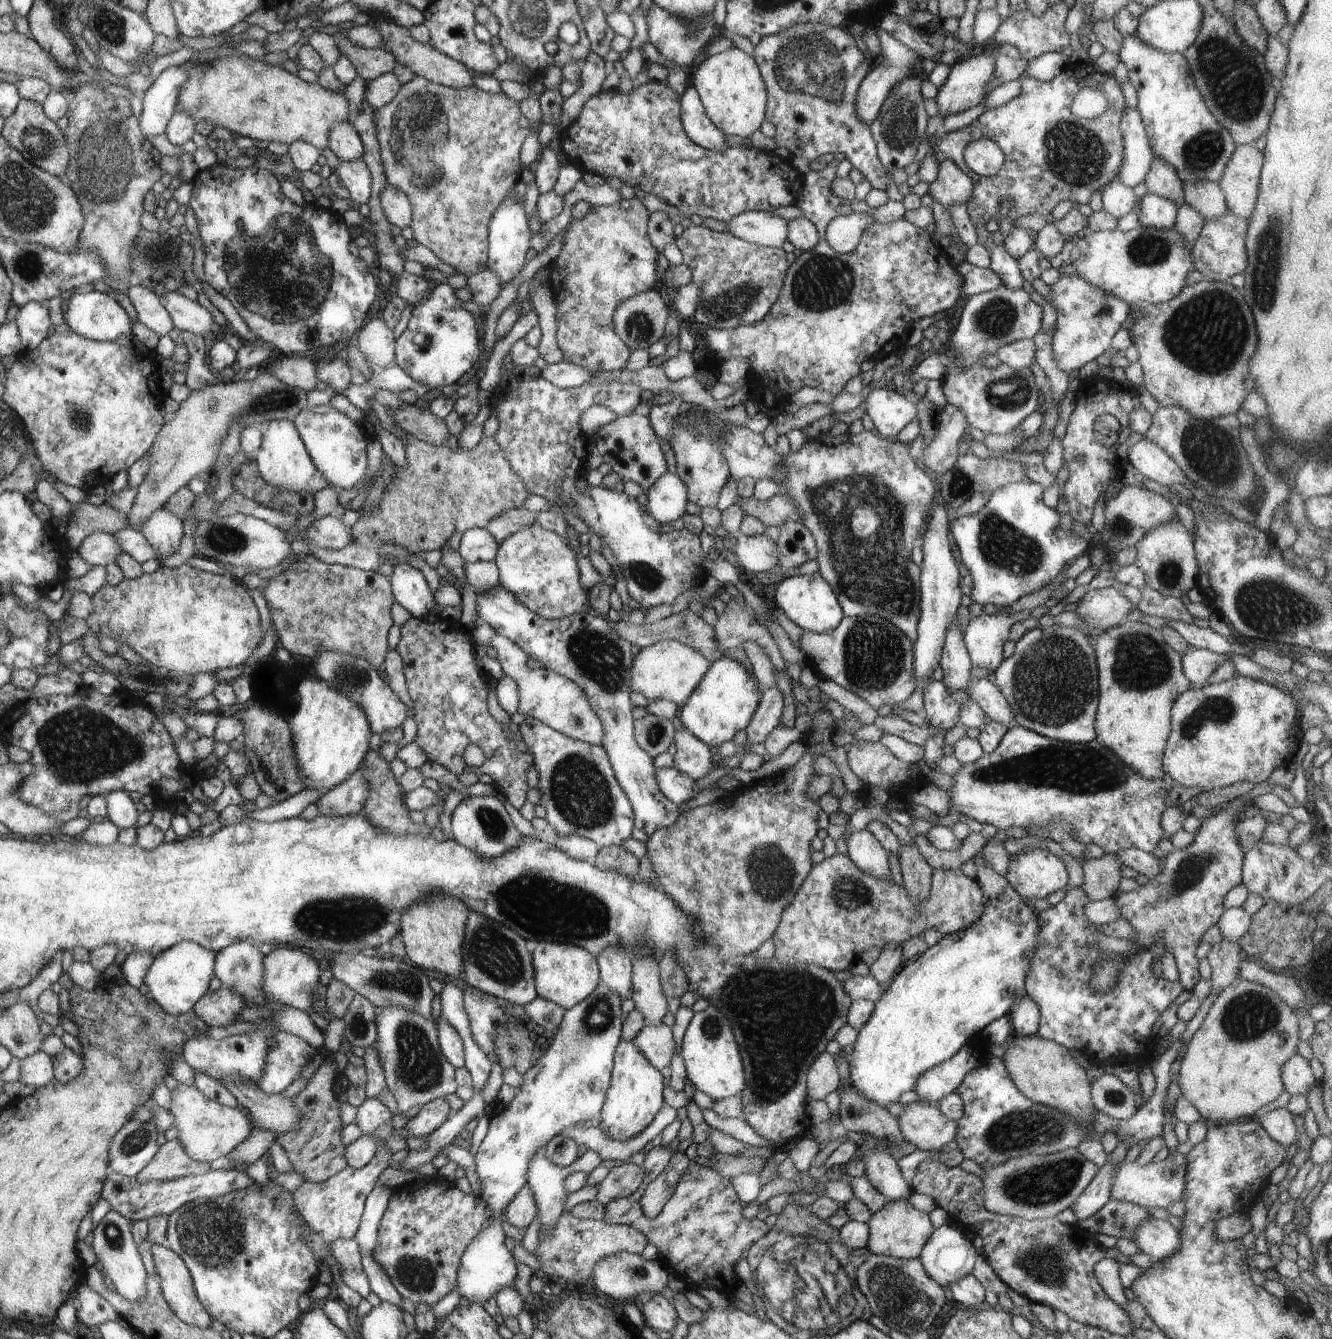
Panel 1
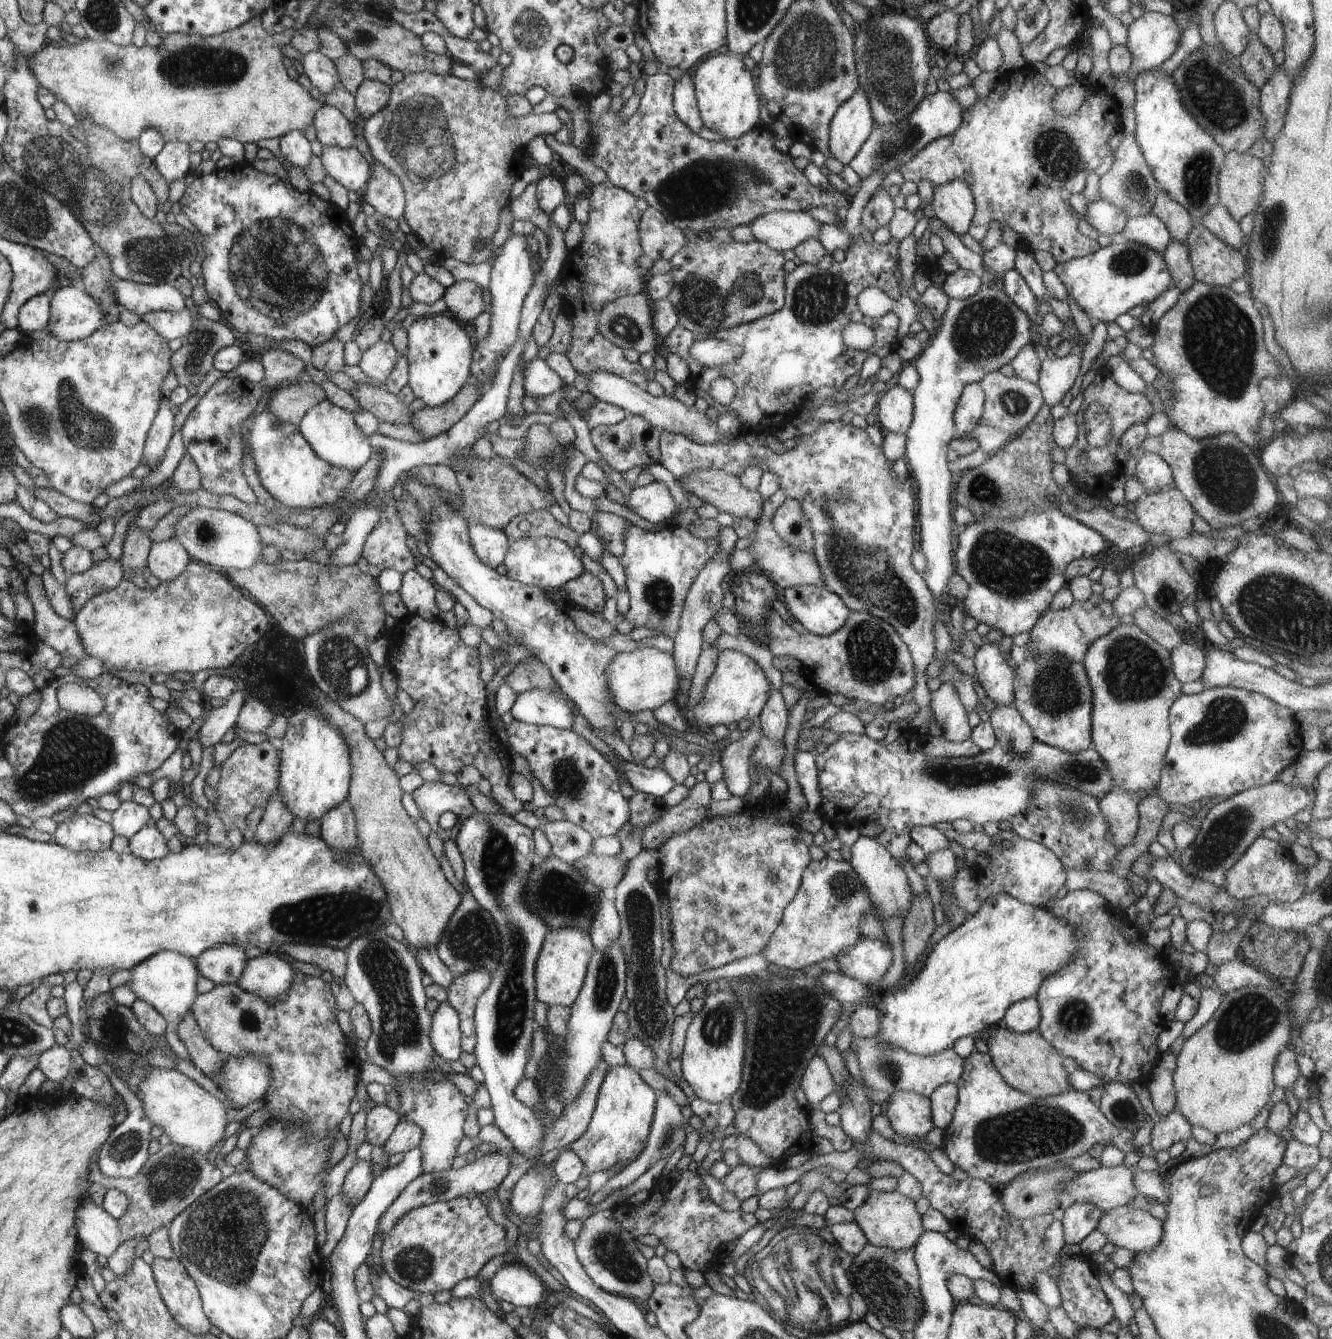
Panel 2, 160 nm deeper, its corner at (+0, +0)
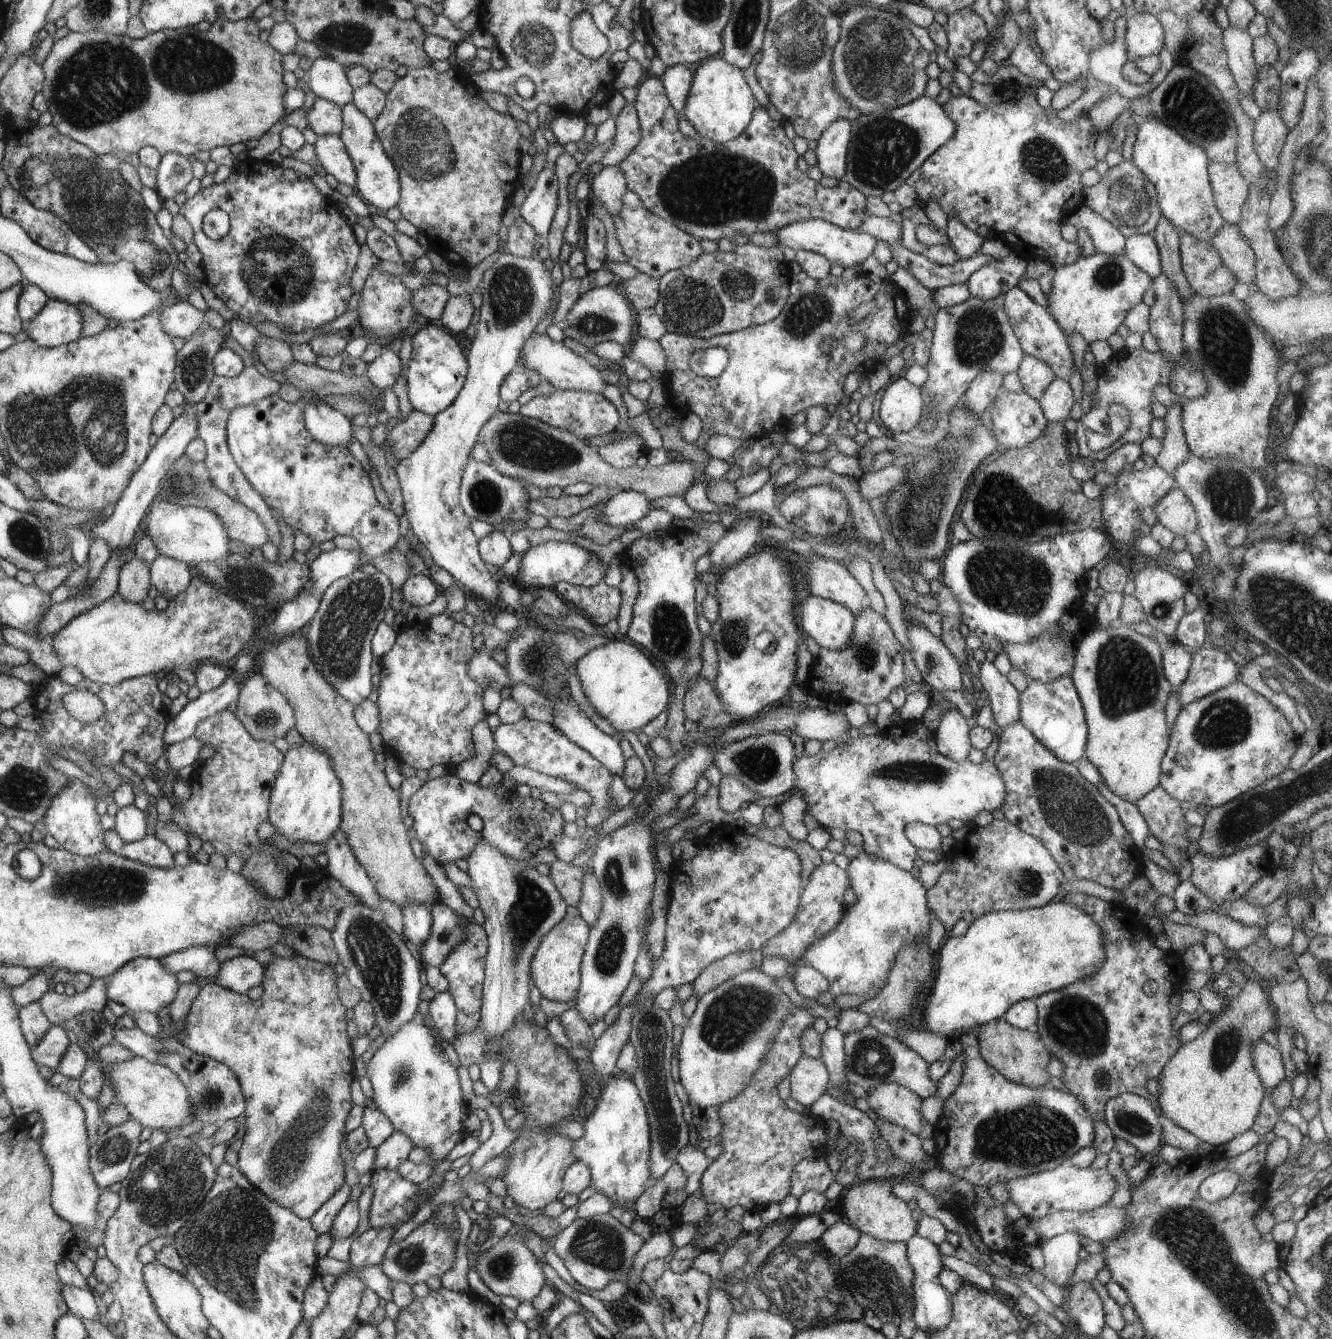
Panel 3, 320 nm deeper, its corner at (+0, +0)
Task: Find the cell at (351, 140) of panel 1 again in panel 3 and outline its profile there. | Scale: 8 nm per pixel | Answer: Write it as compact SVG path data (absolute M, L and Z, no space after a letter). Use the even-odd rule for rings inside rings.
M317 98L307 111L306 118L310 128L320 135L338 135L344 126L342 106L334 101Z

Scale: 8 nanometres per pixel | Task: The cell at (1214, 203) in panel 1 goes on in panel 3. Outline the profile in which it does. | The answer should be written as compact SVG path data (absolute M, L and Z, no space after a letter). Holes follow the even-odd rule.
M1225 222L1211 245L1216 249L1230 272L1236 277L1236 281L1248 284L1254 289L1256 257L1248 242L1244 240L1238 225Z

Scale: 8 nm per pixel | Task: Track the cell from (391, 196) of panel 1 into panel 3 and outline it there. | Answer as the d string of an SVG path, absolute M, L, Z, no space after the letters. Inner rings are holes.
M353 102L342 107L344 126L339 136L345 143L353 163L357 167L357 183L355 192L368 204L374 204L377 210L384 214L389 208L397 206L401 200L401 179L394 160L385 151L380 142L377 129L373 121L369 119Z

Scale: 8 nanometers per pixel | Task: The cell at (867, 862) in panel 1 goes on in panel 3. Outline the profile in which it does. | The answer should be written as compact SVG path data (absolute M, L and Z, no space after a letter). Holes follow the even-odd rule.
M860 850L857 858L850 861L847 873L850 877L850 887L856 895L855 901L850 906L846 905L841 921L833 931L821 936L813 946L810 945L802 953L801 959L807 967L812 967L825 976L832 996L856 994L868 1000L875 997L886 984L898 951L902 947L920 943L929 937L931 912L927 903L927 889L920 879L912 876L909 871L894 866L891 862L867 855Z

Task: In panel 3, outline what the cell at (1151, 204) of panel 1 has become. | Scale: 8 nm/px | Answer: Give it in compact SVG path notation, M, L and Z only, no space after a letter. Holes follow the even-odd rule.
M1134 235L1127 238L1125 255L1151 279L1158 278L1162 274L1159 250L1153 235Z

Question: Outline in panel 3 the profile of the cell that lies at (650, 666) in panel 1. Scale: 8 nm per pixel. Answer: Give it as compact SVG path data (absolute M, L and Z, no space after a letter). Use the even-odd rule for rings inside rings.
M610 636L609 642L590 650L579 658L576 664L581 688L586 698L590 701L592 708L606 718L613 728L622 733L628 732L628 730L636 732L638 728L646 726L648 722L654 720L663 710L667 710L673 698L673 687L664 669L650 659L638 645L625 638Z

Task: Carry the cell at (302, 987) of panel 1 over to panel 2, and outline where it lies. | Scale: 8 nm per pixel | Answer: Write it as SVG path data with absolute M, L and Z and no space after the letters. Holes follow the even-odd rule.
M262 953L246 961L237 985L246 992L254 993L262 999L280 999L293 985L293 978L298 970L290 966L291 960L276 953Z

